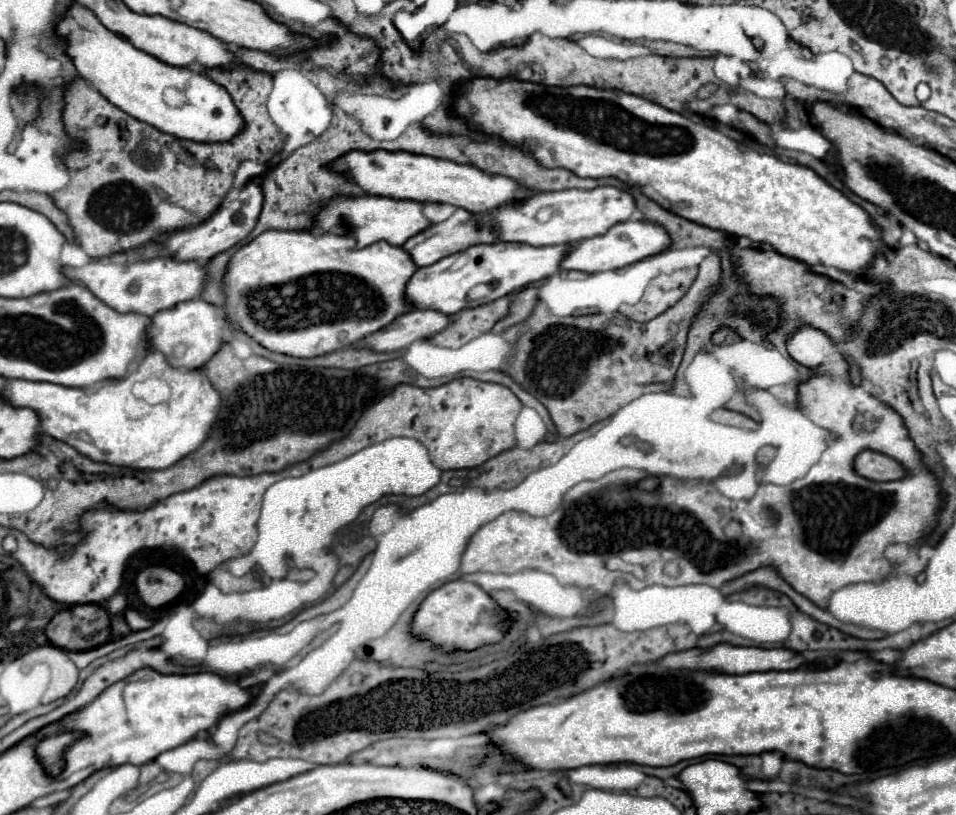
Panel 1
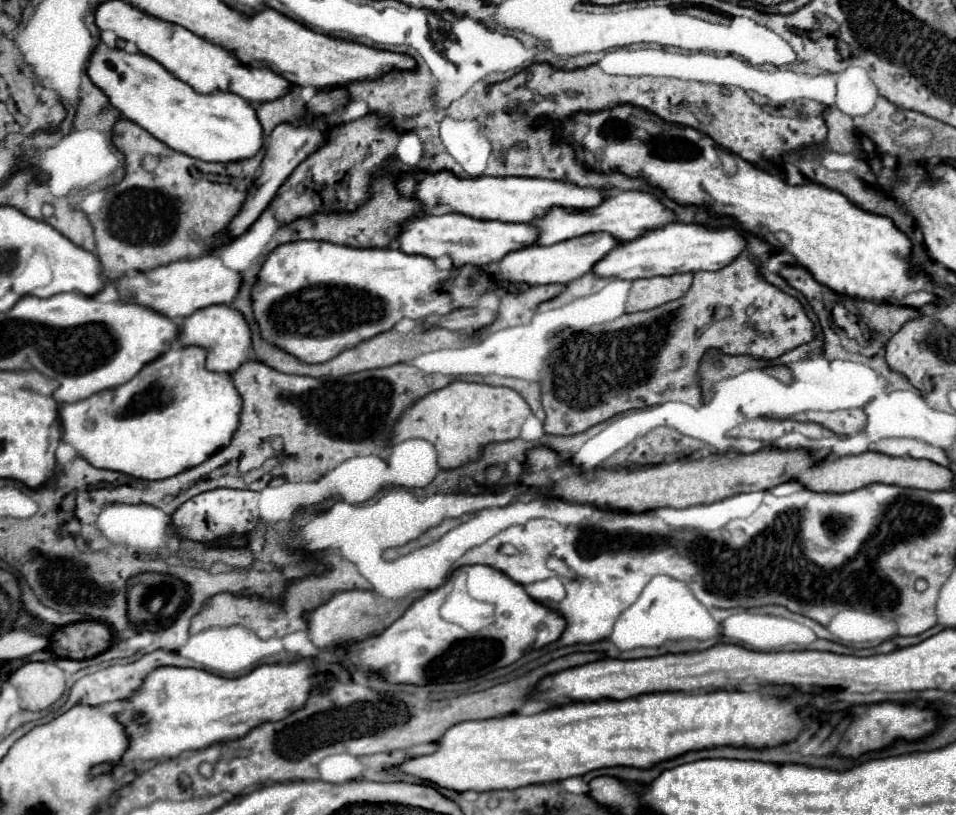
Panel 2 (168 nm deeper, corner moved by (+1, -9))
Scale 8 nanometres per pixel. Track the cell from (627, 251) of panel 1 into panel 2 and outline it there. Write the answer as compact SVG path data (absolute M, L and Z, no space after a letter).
M673 223L665 229L651 229L649 233L635 237L633 241L619 243L609 251L609 257L603 257L593 265L593 275L597 277L617 277L617 279L641 279L655 275L675 275L675 273L695 273L695 271L719 271L729 265L745 249L745 239L735 229L705 229L701 225Z

